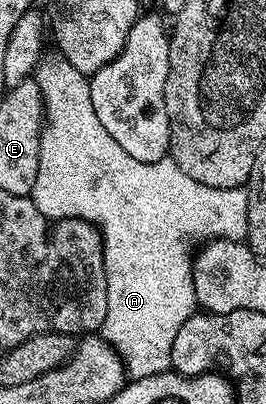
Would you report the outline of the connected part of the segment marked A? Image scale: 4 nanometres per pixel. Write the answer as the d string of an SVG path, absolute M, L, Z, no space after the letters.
M55 59L55 61L43 60L32 76L40 87L42 103L46 108L46 115L42 122L42 138L40 139L40 163L36 171L36 183L32 194L34 205L43 213L47 222L89 221L102 234L102 263L106 272L108 311L100 330L101 336L119 354L125 365L125 372L131 378L139 379L148 375L167 372L170 369L172 339L176 339L176 331L180 331L180 327L184 327L186 320L196 312L192 257L191 254L186 254L186 244L189 241L205 243L215 239L245 242L246 232L248 231L246 190L242 187L217 189L216 187L208 187L204 183L196 183L196 179L192 179L188 175L184 175L184 171L180 171L180 167L173 159L157 161L151 165L145 165L136 159L132 159L132 155L128 155L128 151L124 151L124 147L120 147L120 143L116 143L116 139L112 139L112 135L108 135L108 131L104 131L104 123L100 123L100 119L96 119L96 111L92 108L92 95L90 94L90 83L87 74L76 71L67 61L61 59Z

